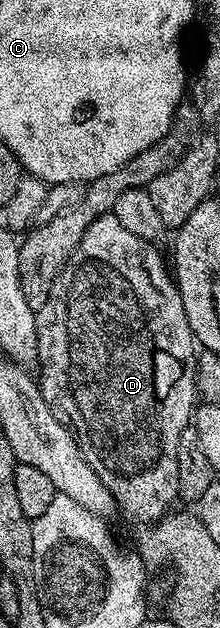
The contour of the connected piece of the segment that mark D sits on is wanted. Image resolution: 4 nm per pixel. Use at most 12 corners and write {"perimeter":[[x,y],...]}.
{"perimeter":[[113,212],[36,310],[44,403],[115,506],[165,517],[194,332]]}

